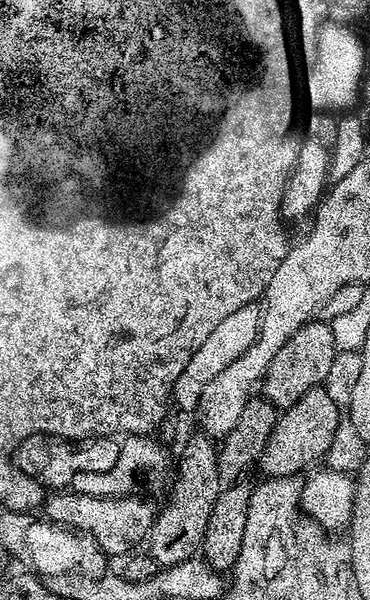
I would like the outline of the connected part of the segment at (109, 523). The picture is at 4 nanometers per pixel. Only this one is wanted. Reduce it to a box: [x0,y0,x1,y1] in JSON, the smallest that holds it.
[43,494,157,557]

